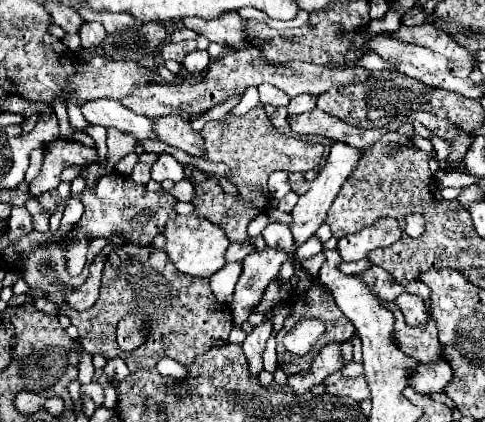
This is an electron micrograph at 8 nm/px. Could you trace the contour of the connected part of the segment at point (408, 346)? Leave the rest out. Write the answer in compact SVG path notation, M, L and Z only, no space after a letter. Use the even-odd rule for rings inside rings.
M380 299L380 305L384 305L394 313L392 339L396 339L396 345L400 347L400 351L404 351L408 357L416 361L434 361L442 353L434 319L430 319L424 327L410 327L404 323L400 309L396 309L392 301Z

